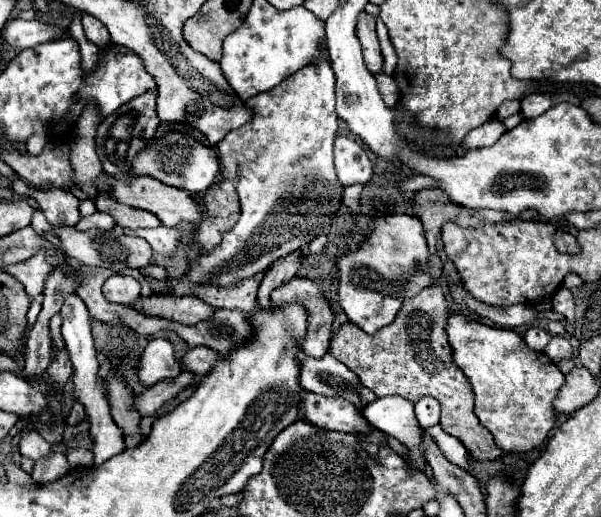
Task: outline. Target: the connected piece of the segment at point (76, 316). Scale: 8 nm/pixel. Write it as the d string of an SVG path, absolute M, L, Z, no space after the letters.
M67 295L65 303L59 311L63 325L63 339L65 347L69 351L71 363L73 363L73 383L75 383L75 397L77 401L85 407L85 413L89 417L89 433L93 437L93 453L95 453L95 465L101 465L109 457L121 453L125 449L123 443L123 431L115 425L111 413L109 413L109 403L105 399L105 389L103 389L103 379L99 377L99 361L97 361L97 351L93 345L93 335L91 335L91 323L89 323L89 311L83 303L81 297L77 295Z

